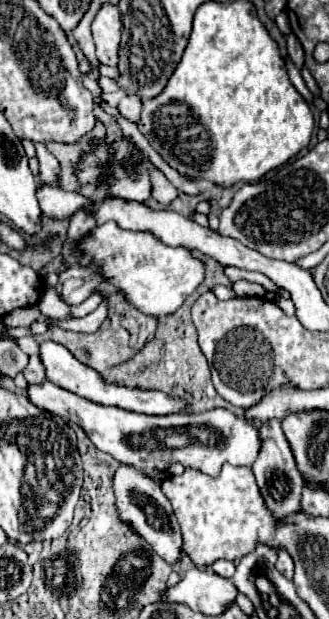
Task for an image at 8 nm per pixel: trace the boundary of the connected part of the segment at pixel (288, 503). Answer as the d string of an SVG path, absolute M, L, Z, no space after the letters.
M269 419L261 425L259 429L261 433L261 453L253 465L255 469L255 477L257 477L257 485L261 489L261 495L265 499L267 509L271 511L275 521L283 521L287 515L291 513L299 513L301 511L301 489L303 489L303 479L301 473L295 465L293 453L289 449L289 443L285 441L285 435L281 431L281 423L279 419Z

